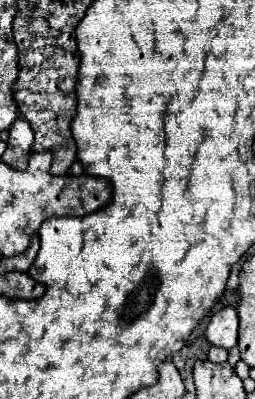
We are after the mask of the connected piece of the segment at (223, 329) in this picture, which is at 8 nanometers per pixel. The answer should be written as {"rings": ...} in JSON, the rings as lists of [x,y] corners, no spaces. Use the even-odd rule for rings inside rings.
{"rings":[[[225,307],[211,317],[205,329],[205,339],[215,347],[231,349],[237,345],[237,329],[239,319],[235,315],[235,307]]]}

